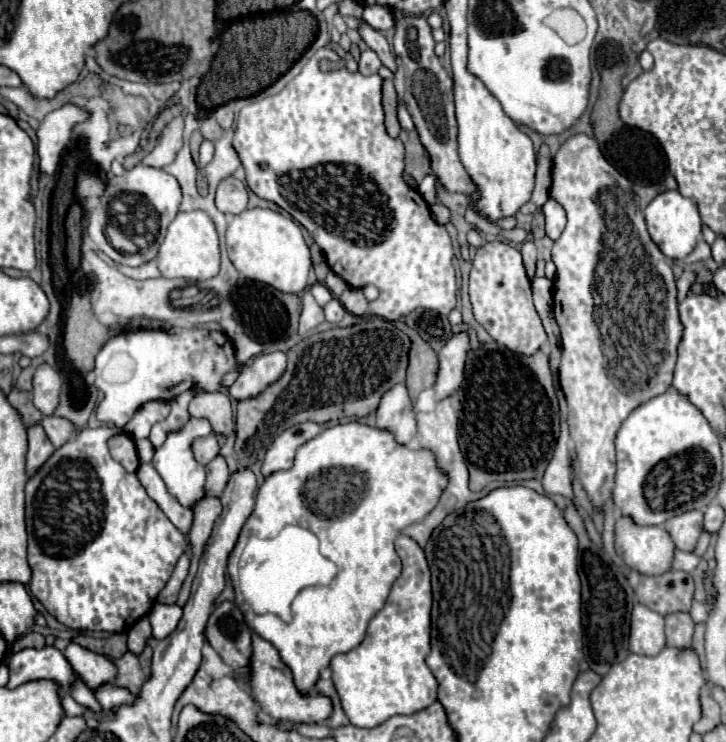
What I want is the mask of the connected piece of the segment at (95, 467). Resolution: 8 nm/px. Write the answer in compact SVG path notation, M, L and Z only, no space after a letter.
M84 428L80 434L76 434L72 440L62 444L54 454L40 466L40 470L28 478L26 482L26 528L28 528L28 564L32 568L32 580L30 580L30 592L34 598L40 600L44 610L54 616L60 624L72 628L72 630L106 630L106 632L128 632L136 620L146 616L152 606L156 604L158 594L166 586L168 578L172 576L172 570L182 556L182 552L188 548L188 538L166 518L166 514L160 510L160 506L146 494L136 474L130 474L124 470L120 462L116 462L108 452L108 438L112 438L118 430L116 428Z

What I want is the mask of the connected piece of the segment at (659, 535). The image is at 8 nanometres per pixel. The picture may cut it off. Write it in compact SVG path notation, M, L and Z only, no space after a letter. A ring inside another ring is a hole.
M628 518L616 522L616 552L628 568L644 574L658 576L672 570L674 562L672 538L662 526L636 526Z

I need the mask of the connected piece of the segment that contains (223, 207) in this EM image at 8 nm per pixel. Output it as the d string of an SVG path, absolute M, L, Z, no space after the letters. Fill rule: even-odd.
M226 178L216 190L216 208L224 214L240 214L248 206L248 190L236 178Z

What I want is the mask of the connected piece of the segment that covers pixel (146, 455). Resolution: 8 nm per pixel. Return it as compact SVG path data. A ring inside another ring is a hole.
M136 440L136 450L140 456L140 462L150 462L154 456L154 446L148 440Z

